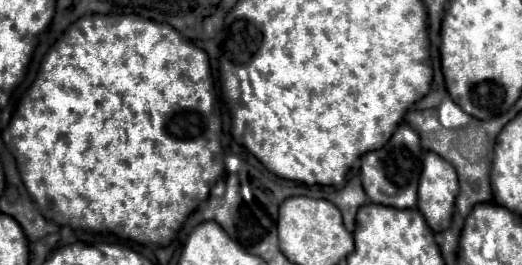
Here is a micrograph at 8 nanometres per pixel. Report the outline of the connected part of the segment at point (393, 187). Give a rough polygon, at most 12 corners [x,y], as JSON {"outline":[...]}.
{"outline":[[400,124],[362,156],[374,204],[414,208],[424,150]]}

